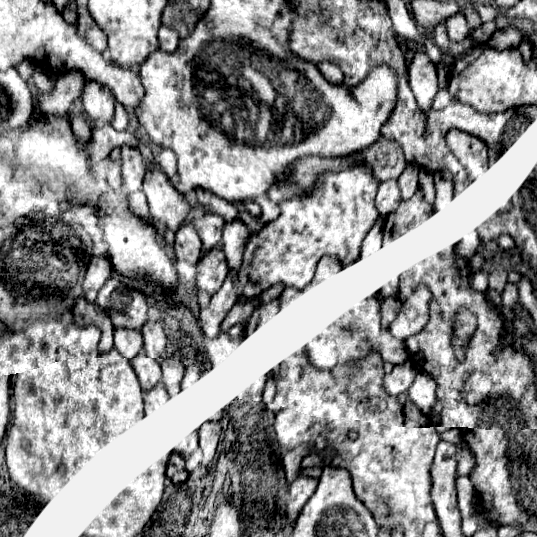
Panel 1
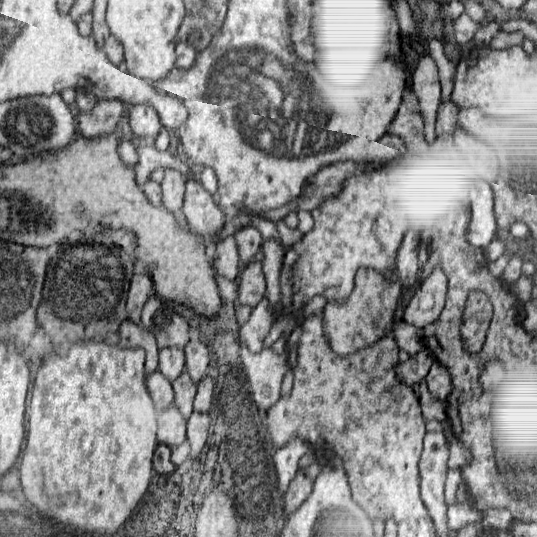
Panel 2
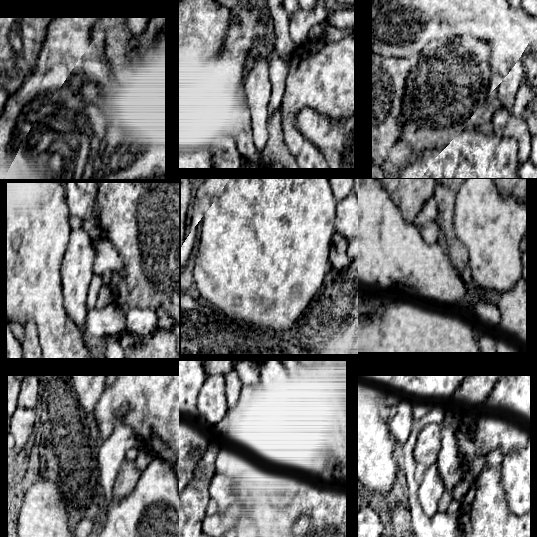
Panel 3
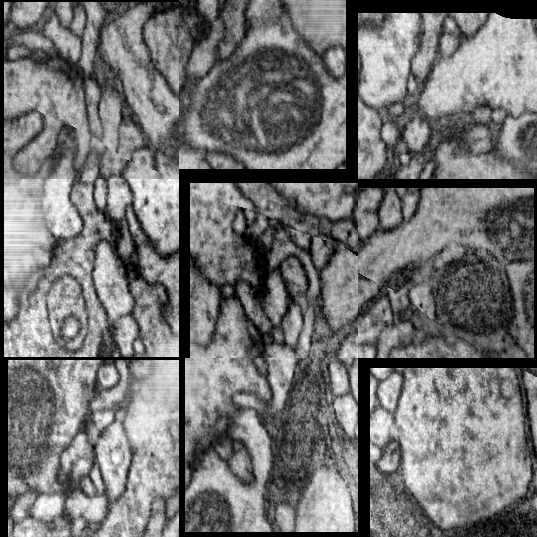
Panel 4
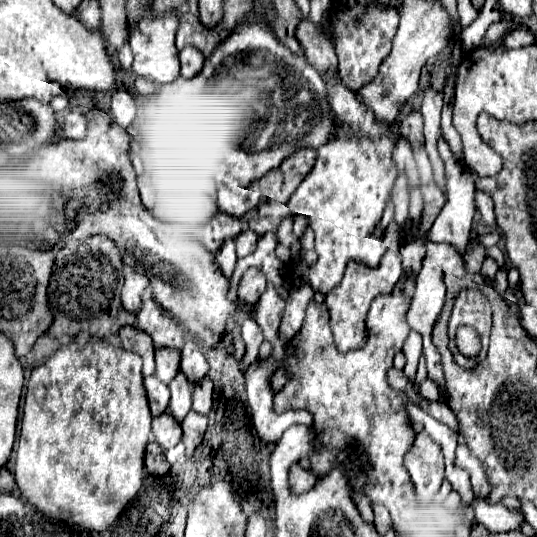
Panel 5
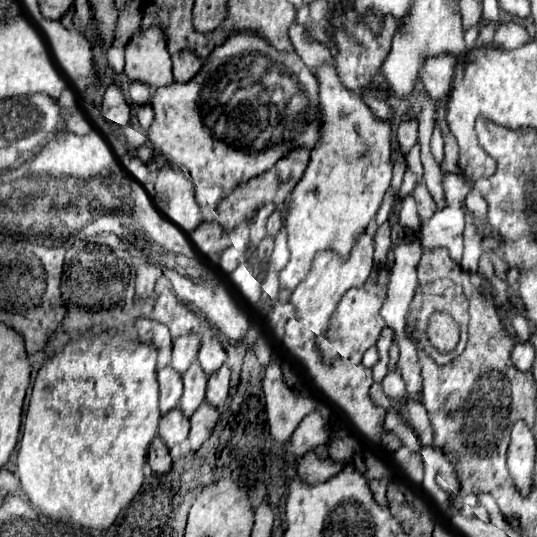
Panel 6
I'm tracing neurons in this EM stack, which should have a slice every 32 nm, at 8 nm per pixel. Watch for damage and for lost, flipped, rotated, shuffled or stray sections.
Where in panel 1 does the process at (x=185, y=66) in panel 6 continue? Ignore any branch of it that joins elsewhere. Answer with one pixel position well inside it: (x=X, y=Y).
(x=168, y=40)

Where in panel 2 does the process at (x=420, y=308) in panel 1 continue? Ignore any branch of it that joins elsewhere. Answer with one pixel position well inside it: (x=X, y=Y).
(x=429, y=303)

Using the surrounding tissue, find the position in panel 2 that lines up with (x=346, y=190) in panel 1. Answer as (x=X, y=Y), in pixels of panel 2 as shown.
(x=378, y=196)

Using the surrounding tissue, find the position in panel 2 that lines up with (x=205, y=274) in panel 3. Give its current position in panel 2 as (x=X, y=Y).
(x=30, y=476)

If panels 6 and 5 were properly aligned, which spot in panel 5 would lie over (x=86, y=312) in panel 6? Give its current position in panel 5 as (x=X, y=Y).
(x=75, y=319)

